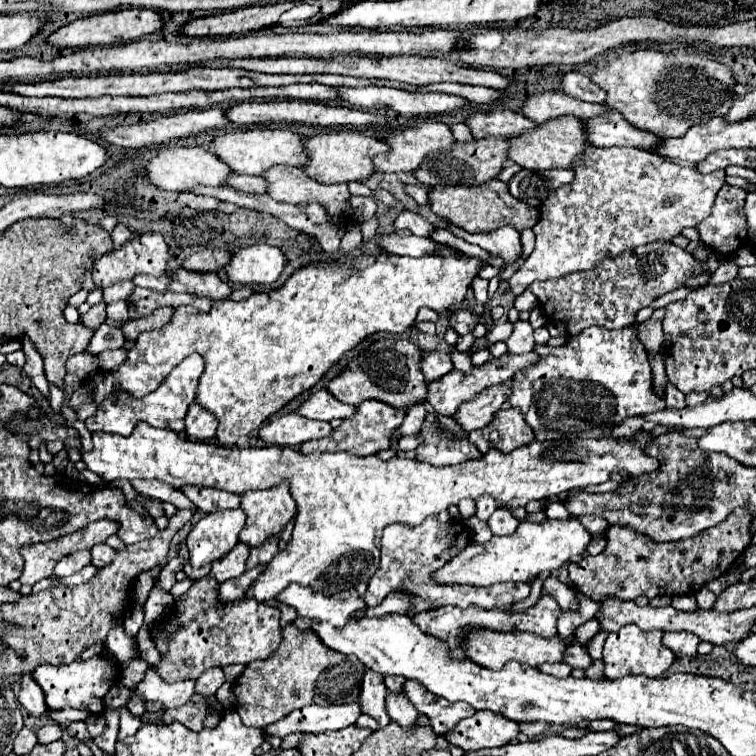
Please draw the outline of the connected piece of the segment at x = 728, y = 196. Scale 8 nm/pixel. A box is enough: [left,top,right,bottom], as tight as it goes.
[698,184,746,256]

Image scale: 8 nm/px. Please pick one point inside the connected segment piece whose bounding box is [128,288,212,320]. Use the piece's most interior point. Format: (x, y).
(143, 302)

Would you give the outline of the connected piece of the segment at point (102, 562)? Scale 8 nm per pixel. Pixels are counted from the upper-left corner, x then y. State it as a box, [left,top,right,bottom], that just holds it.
[90,544,116,568]

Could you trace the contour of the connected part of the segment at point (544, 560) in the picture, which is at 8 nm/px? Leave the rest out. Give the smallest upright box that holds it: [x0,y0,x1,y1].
[432,518,592,586]

